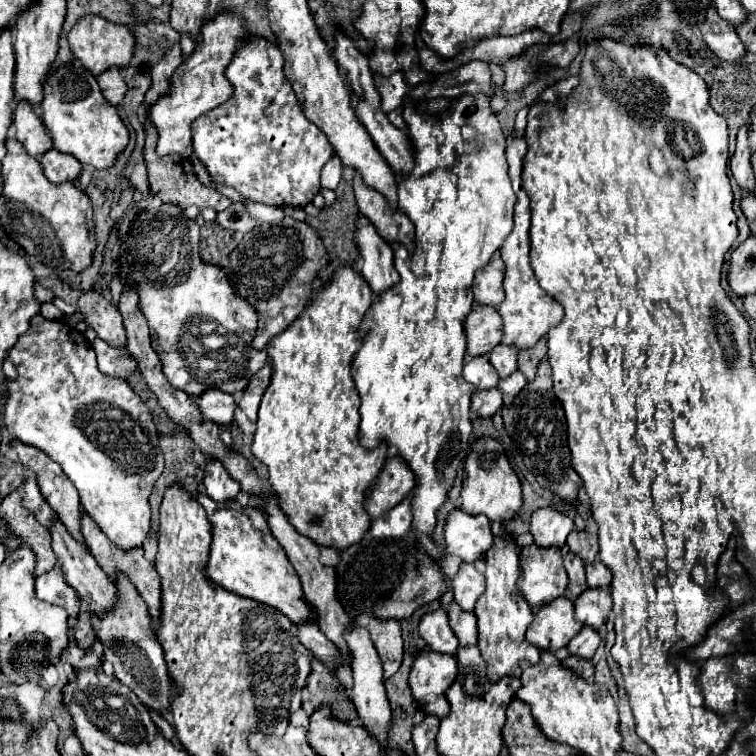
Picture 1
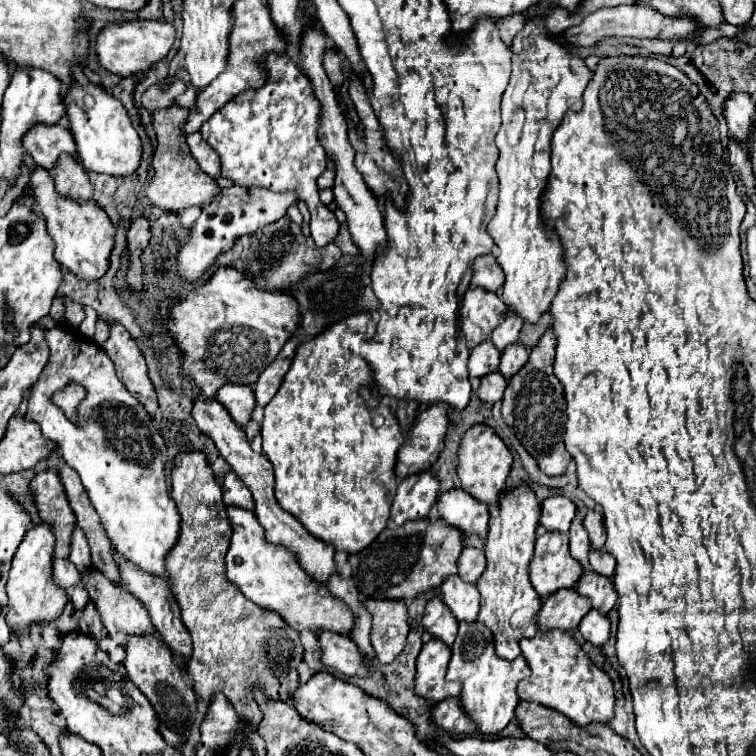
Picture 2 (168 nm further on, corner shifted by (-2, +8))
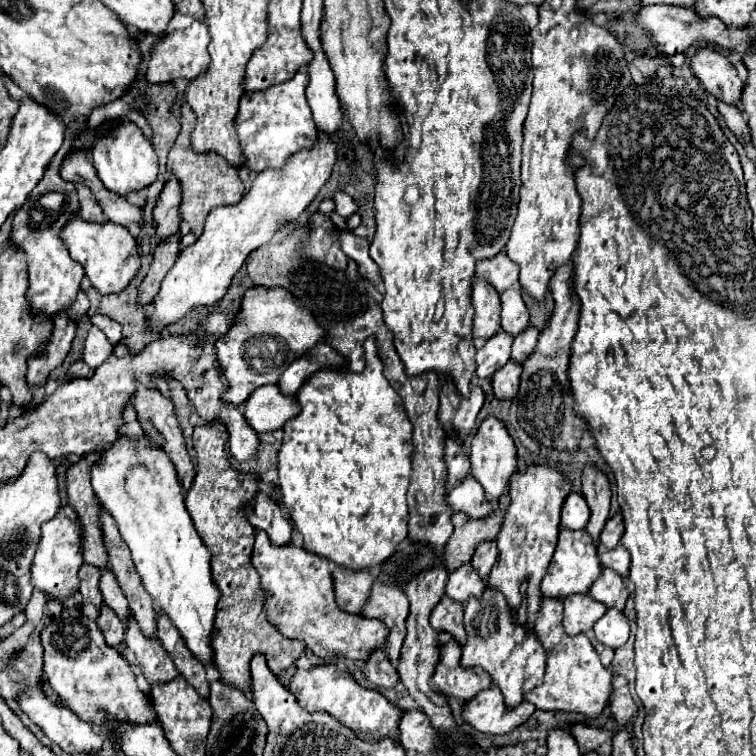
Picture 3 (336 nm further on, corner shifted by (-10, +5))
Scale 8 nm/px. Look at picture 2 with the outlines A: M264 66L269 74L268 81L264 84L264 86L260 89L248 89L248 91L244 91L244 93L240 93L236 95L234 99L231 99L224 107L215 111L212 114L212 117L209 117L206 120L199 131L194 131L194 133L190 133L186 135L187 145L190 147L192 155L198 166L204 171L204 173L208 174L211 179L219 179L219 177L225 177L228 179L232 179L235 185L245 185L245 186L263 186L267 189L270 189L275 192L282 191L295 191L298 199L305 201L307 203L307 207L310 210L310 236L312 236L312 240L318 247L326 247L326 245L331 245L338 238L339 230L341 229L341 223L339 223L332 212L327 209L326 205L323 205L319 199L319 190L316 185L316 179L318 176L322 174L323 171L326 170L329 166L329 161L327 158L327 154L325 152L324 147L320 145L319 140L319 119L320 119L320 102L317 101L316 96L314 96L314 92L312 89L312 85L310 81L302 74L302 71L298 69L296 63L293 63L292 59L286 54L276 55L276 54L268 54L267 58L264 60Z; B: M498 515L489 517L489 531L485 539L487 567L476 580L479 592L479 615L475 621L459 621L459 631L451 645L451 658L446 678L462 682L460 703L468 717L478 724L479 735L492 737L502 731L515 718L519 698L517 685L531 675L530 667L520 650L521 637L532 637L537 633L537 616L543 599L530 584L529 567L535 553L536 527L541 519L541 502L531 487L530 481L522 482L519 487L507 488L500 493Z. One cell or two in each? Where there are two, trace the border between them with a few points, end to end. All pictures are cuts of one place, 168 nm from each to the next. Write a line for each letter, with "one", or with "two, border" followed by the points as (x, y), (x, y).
A: two, border (199, 130), (203, 139), (219, 157), (221, 175)
B: two, border (478, 618), (492, 634), (494, 649), (499, 656), (510, 659), (518, 653), (520, 654)

